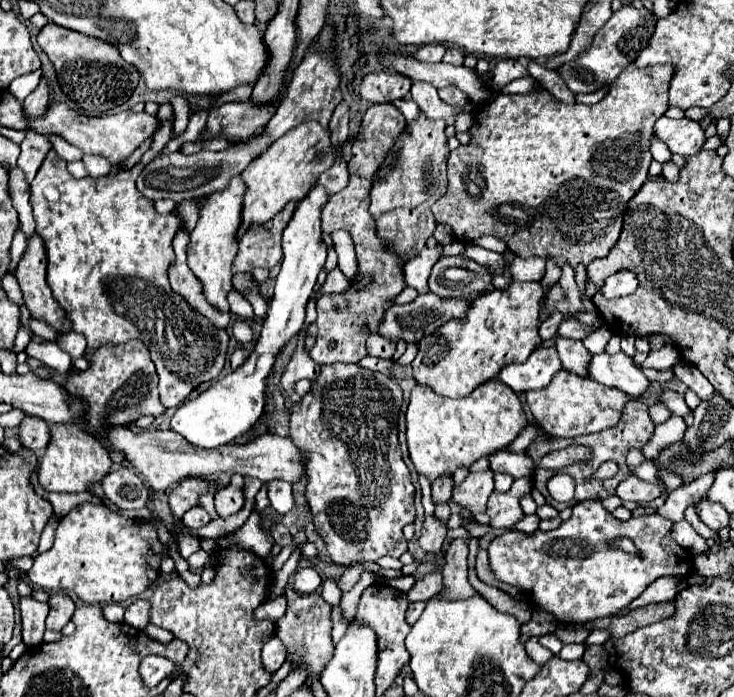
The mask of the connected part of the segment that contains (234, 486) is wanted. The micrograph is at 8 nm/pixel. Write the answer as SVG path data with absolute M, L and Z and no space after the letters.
M236 474L232 476L229 485L214 496L214 505L219 516L225 518L237 513L243 507L243 489L243 477Z

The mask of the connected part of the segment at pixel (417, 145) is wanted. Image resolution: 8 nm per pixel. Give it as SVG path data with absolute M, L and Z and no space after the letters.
M420 115L418 121L408 123L394 149L386 155L386 163L390 163L390 159L398 153L396 169L380 183L374 183L370 191L370 215L376 221L378 239L382 239L386 249L398 253L402 263L414 259L426 247L426 239L432 237L436 229L430 207L444 195L448 185L446 159L450 151L446 145L444 127L444 121L430 121L424 115Z

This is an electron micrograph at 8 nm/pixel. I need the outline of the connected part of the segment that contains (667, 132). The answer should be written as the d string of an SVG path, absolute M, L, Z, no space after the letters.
M660 117L654 125L654 131L660 139L666 141L672 153L678 153L682 157L696 155L706 143L706 133L700 121L694 121L688 117L682 117L682 119Z

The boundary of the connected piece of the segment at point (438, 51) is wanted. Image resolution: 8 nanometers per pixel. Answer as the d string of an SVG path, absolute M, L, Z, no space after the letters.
M424 45L420 47L414 57L418 57L418 61L428 61L428 63L438 63L444 55L446 47L444 45Z

